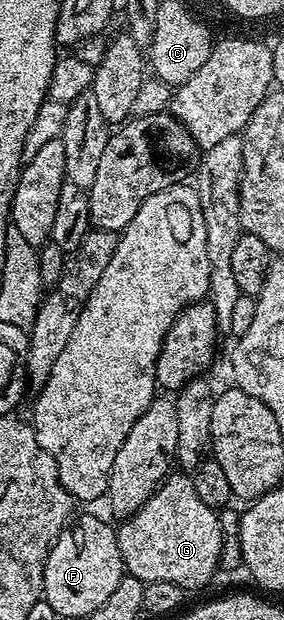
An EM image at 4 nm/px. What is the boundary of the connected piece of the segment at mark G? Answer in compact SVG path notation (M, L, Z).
M187 473L175 474L168 474L153 497L118 524L115 536L126 574L137 577L144 585L169 581L191 593L205 586L220 570L223 534L216 508L197 497L194 478Z

